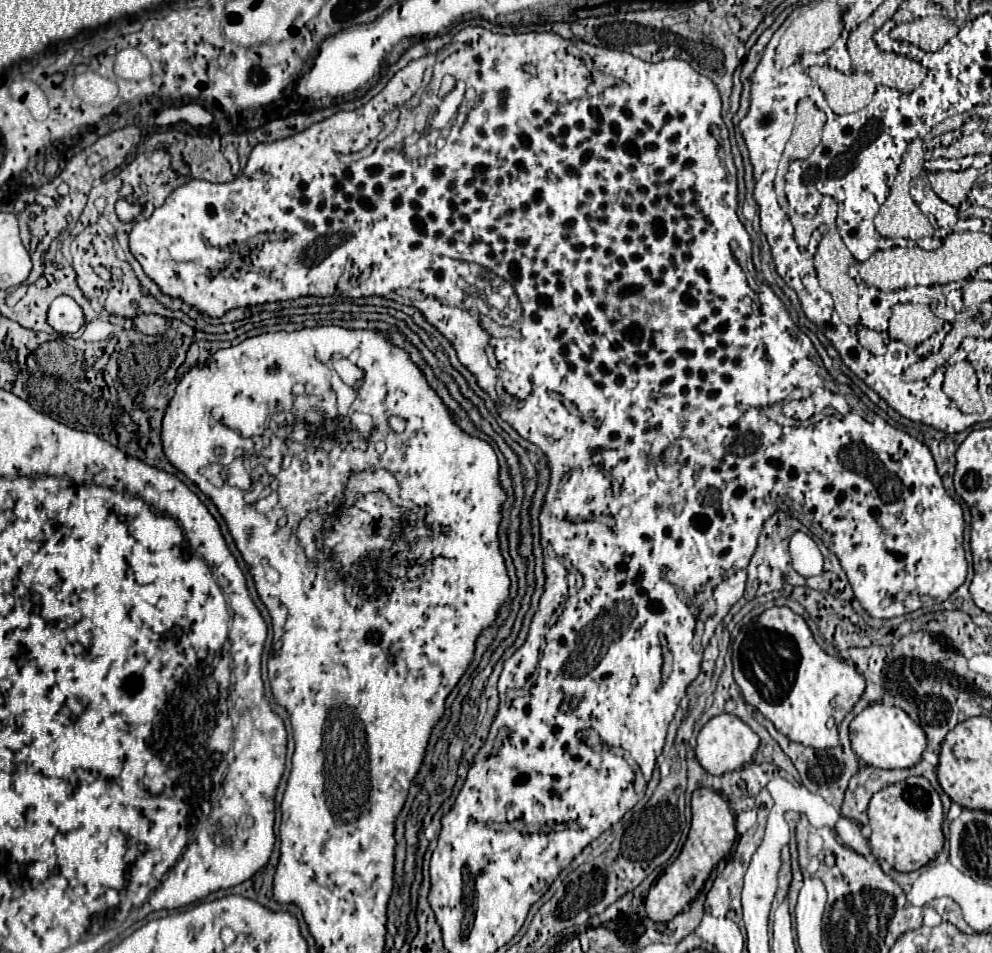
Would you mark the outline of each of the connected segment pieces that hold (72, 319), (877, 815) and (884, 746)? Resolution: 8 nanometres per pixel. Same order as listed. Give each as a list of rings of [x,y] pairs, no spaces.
[[[58,296],[50,304],[48,324],[60,334],[72,334],[84,326],[82,308],[78,304],[74,304],[74,300],[70,300],[70,296]]]
[[[912,776],[878,790],[868,804],[872,826],[870,848],[876,858],[884,858],[898,872],[914,872],[926,866],[942,850],[944,810],[938,792],[924,776]]]
[[[870,704],[850,722],[852,750],[866,764],[876,768],[912,768],[926,750],[926,734],[922,728],[896,706]]]

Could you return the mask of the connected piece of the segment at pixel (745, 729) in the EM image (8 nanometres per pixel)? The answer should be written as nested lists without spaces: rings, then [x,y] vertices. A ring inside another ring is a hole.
[[[718,714],[714,718],[710,718],[706,722],[706,726],[700,730],[698,738],[696,738],[696,758],[702,764],[702,768],[710,774],[724,774],[724,772],[732,772],[742,768],[744,764],[752,762],[752,756],[760,744],[758,734],[746,724],[742,722],[738,716],[734,714]]]

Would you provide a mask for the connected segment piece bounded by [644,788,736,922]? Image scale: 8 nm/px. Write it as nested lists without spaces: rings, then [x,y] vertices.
[[[698,788],[692,794],[692,826],[688,838],[678,854],[678,858],[662,872],[662,876],[650,886],[648,896],[644,900],[646,914],[654,922],[672,920],[678,912],[684,910],[688,902],[696,898],[700,888],[704,886],[708,874],[718,866],[722,858],[728,856],[734,840],[736,840],[736,826],[734,814],[730,812],[728,802],[710,788]]]

